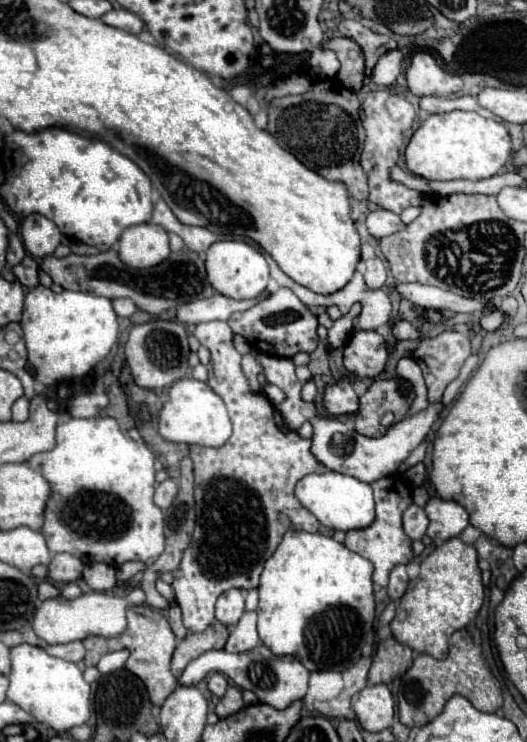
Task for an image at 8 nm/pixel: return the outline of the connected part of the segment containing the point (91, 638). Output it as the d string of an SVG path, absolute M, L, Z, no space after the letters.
M148 605L130 607L126 611L126 619L128 619L128 627L120 637L104 639L104 637L98 637L98 635L88 635L84 639L84 647L88 651L88 661L84 657L84 663L86 663L86 667L96 667L98 659L104 653L116 651L116 649L130 649L130 659L126 661L126 669L132 671L134 675L138 675L144 681L144 685L148 689L148 695L150 695L150 701L156 707L162 707L166 697L178 687L178 681L170 671L170 659L172 659L172 653L174 653L174 647L176 647L176 637L172 633L164 613L156 611Z

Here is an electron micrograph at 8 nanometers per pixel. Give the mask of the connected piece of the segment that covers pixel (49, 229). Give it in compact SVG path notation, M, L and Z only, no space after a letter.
M28 215L22 221L22 241L26 251L34 257L34 259L42 259L46 255L52 255L56 251L56 247L60 245L62 233L60 229L46 219L44 215Z

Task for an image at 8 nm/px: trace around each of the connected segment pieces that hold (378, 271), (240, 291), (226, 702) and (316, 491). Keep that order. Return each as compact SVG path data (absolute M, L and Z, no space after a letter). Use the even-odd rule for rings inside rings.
M378 257L366 263L364 281L366 281L368 289L380 289L386 283L386 267Z
M216 241L206 251L206 271L208 271L208 283L222 295L242 301L242 299L256 299L262 293L268 291L275 293L278 285L273 278L271 287L270 267L266 263L266 251L255 244L242 243L242 241Z
M230 687L226 691L226 697L220 699L220 705L216 705L216 715L220 719L228 717L228 715L234 715L238 711L244 709L244 703L242 703L242 693L236 689L236 687Z
M328 471L322 475L312 473L298 481L296 497L318 519L318 523L332 531L366 529L374 523L374 517L376 517L376 505L374 505L370 485L344 473L334 473L334 471Z

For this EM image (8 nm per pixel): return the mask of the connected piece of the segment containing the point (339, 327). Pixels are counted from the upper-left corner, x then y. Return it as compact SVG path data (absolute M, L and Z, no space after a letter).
M356 303L348 315L340 317L338 321L334 321L334 325L328 329L328 341L330 341L330 349L332 351L338 349L338 347L342 347L342 345L346 345L352 329L354 329L354 319L358 317L360 309L362 309L362 305Z

